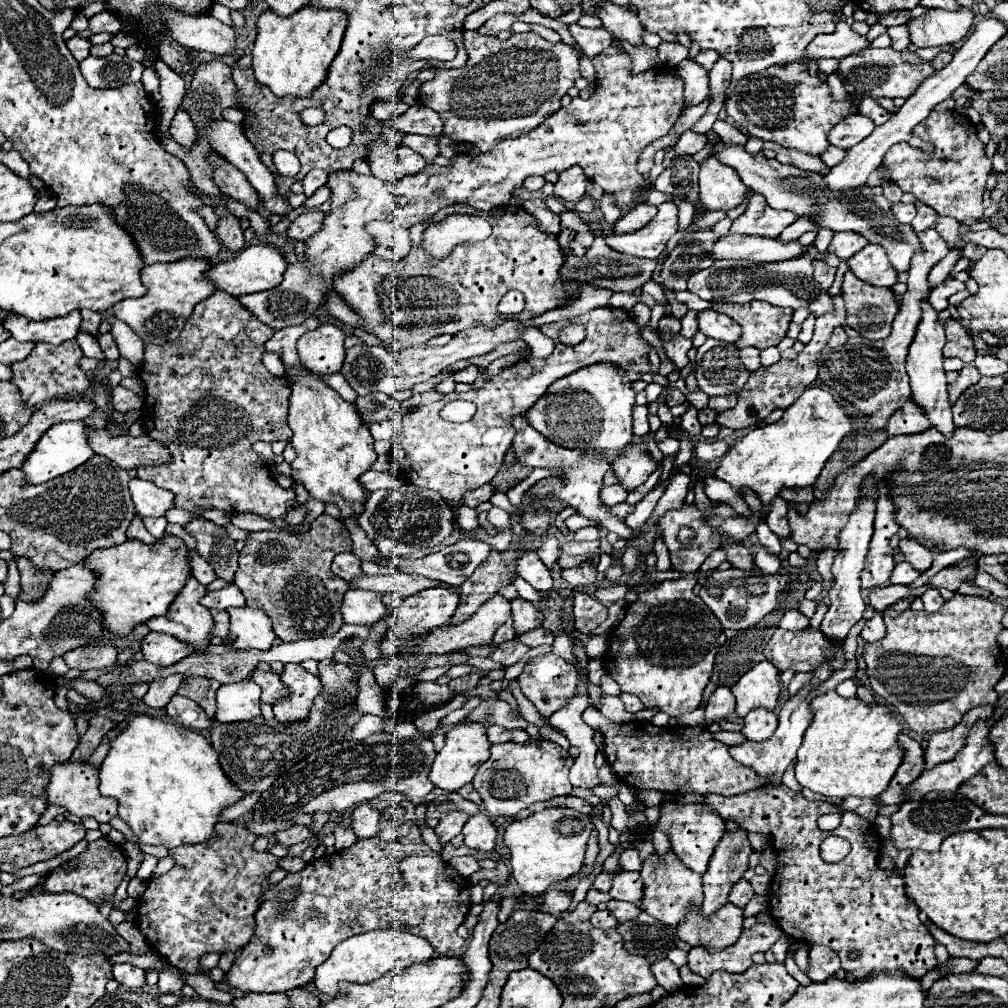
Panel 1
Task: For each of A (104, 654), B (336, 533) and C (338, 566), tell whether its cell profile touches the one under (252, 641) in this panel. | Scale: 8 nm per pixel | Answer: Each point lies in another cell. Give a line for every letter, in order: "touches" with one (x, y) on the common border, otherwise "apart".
A: apart
B: touches (267, 614)
C: apart

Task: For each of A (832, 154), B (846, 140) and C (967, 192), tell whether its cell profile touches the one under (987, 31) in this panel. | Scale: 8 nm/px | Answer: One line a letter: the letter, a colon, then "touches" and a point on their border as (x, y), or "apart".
A: touches (840, 162)
B: touches (862, 140)
C: touches (916, 137)

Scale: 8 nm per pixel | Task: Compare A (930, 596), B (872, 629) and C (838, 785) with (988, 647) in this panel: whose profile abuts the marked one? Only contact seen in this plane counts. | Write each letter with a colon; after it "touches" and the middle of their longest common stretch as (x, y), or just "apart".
A: touches (936, 610)
B: touches (885, 630)
C: touches (885, 704)

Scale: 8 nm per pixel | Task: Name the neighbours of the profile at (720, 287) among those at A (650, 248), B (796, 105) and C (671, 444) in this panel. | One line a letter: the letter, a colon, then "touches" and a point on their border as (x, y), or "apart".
A: apart
B: apart
C: apart

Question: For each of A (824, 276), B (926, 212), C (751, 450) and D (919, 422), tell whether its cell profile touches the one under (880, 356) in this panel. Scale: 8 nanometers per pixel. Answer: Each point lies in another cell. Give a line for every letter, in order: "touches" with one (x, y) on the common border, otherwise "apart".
A: apart
B: touches (926, 228)
C: touches (829, 389)
D: touches (896, 410)

